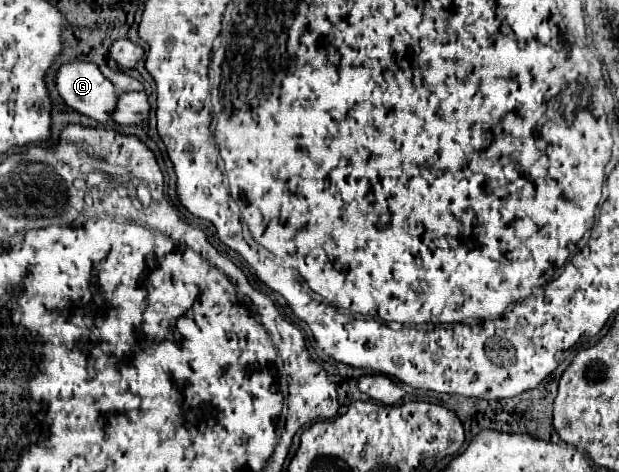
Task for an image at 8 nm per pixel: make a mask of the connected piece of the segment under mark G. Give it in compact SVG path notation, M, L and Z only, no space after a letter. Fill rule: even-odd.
M73 61L73 63L65 63L57 69L55 75L55 87L61 95L61 99L73 107L75 111L79 111L85 117L91 117L99 123L107 123L111 121L111 111L115 109L117 103L117 93L115 87L109 79L103 77L103 73L99 71L99 67L95 63L87 63L87 61Z

